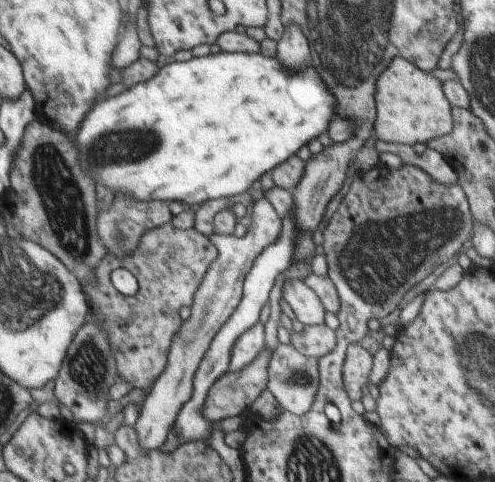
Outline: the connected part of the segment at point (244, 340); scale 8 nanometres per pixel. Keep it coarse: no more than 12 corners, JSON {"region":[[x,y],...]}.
{"region":[[255,323],[233,343],[228,370],[246,367],[263,350]]}

